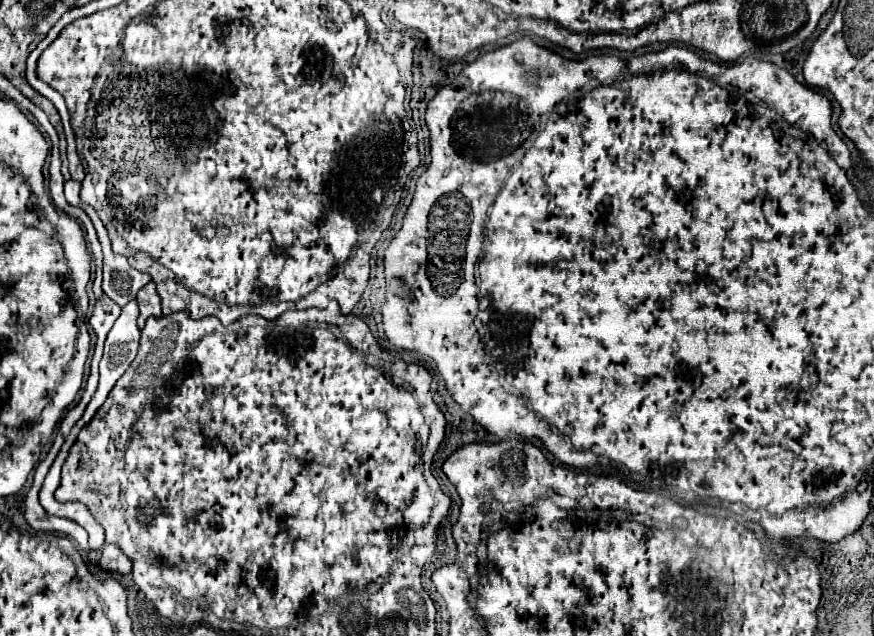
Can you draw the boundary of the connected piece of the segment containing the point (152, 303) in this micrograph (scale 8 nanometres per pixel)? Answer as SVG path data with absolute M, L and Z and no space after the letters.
M148 283L144 289L140 289L138 297L138 307L140 307L140 317L138 317L138 327L142 329L144 327L144 321L148 317L162 317L162 305L160 305L160 295L156 291L156 285L154 283Z

